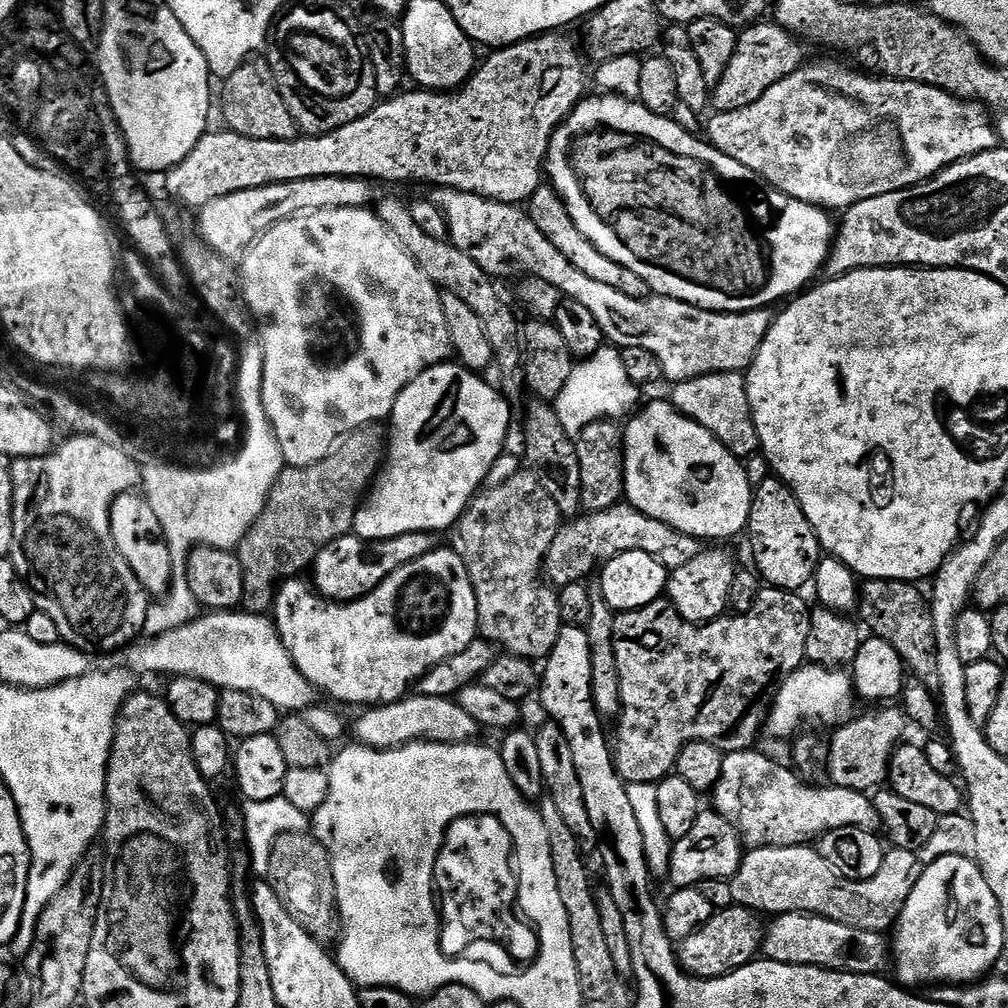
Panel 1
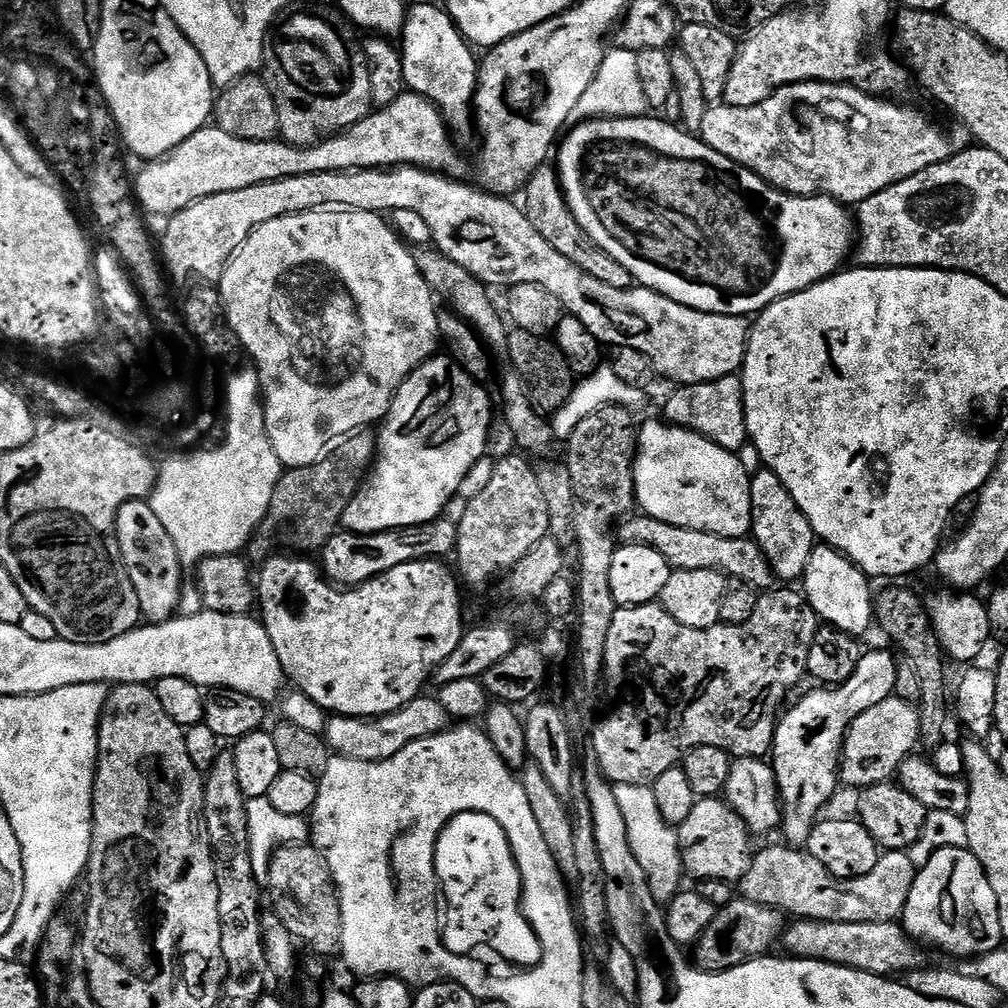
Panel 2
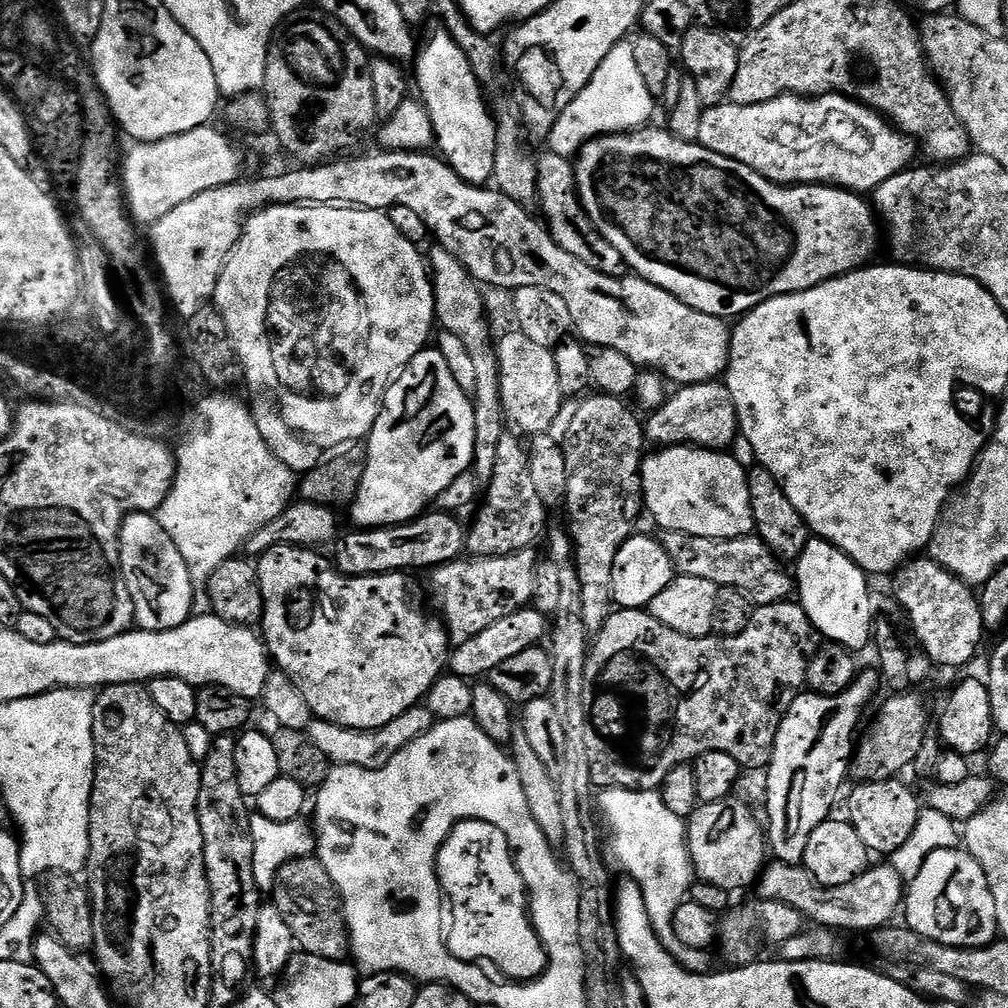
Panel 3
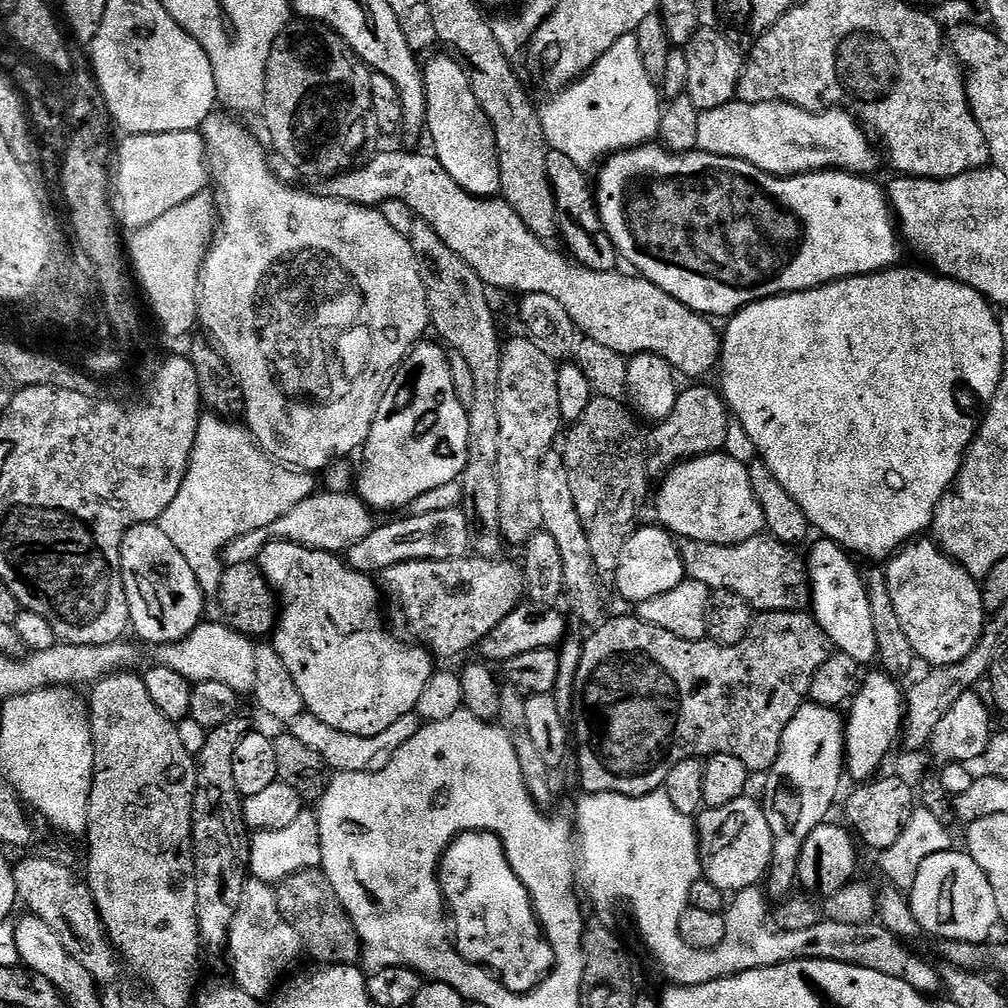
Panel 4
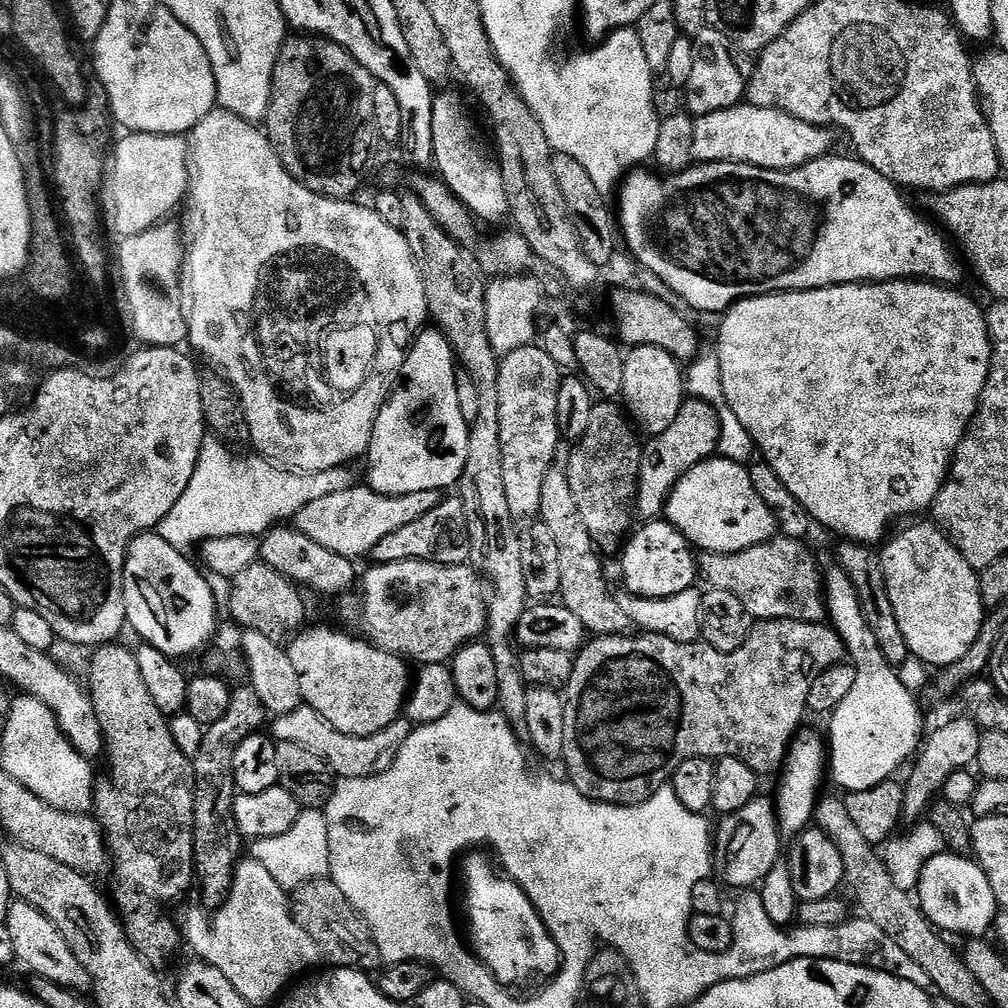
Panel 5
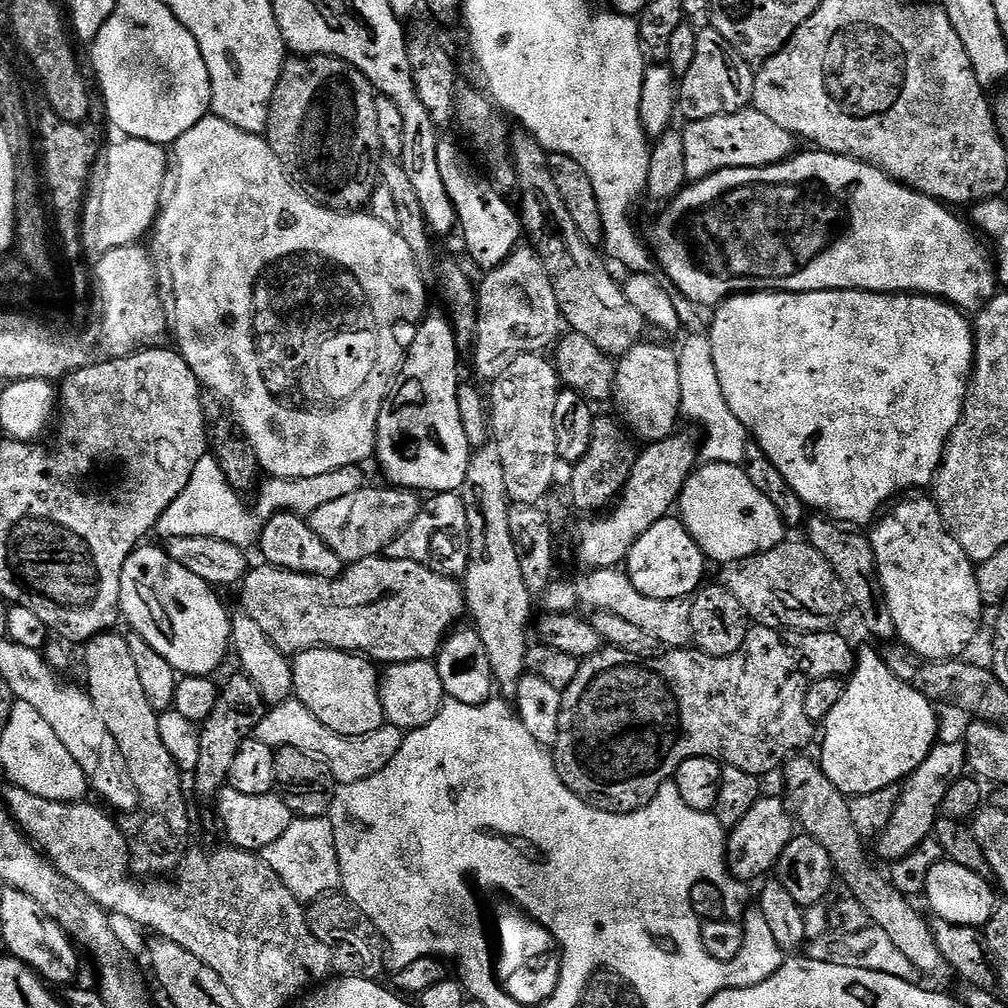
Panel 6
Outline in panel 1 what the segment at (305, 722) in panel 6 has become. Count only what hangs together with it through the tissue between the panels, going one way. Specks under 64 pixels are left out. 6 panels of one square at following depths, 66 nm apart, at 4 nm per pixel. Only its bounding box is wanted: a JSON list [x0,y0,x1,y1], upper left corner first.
[350,694,478,748]

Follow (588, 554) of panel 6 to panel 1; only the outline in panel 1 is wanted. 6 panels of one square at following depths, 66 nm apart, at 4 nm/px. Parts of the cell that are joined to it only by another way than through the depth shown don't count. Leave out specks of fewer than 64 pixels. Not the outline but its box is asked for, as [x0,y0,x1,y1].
[671,372,760,458]

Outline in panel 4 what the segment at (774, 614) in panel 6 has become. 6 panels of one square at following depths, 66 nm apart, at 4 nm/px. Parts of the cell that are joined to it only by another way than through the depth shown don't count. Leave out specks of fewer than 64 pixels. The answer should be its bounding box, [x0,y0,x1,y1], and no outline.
[679,534,812,613]

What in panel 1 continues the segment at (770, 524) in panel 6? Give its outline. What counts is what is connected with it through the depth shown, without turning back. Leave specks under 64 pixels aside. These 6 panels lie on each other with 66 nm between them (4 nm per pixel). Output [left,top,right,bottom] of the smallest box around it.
[622,399,754,542]

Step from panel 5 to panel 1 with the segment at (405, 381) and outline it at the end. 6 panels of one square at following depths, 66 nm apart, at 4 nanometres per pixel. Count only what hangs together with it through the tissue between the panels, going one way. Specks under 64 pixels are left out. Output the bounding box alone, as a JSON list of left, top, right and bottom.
[352,362,513,540]

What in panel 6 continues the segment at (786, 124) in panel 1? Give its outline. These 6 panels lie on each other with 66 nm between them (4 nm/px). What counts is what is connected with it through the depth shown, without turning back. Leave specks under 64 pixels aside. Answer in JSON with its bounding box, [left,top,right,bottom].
[683,106,798,181]

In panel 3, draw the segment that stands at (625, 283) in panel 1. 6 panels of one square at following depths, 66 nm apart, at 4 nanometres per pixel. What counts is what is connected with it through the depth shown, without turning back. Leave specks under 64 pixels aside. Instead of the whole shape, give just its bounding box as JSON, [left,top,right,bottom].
[536,150,630,280]

